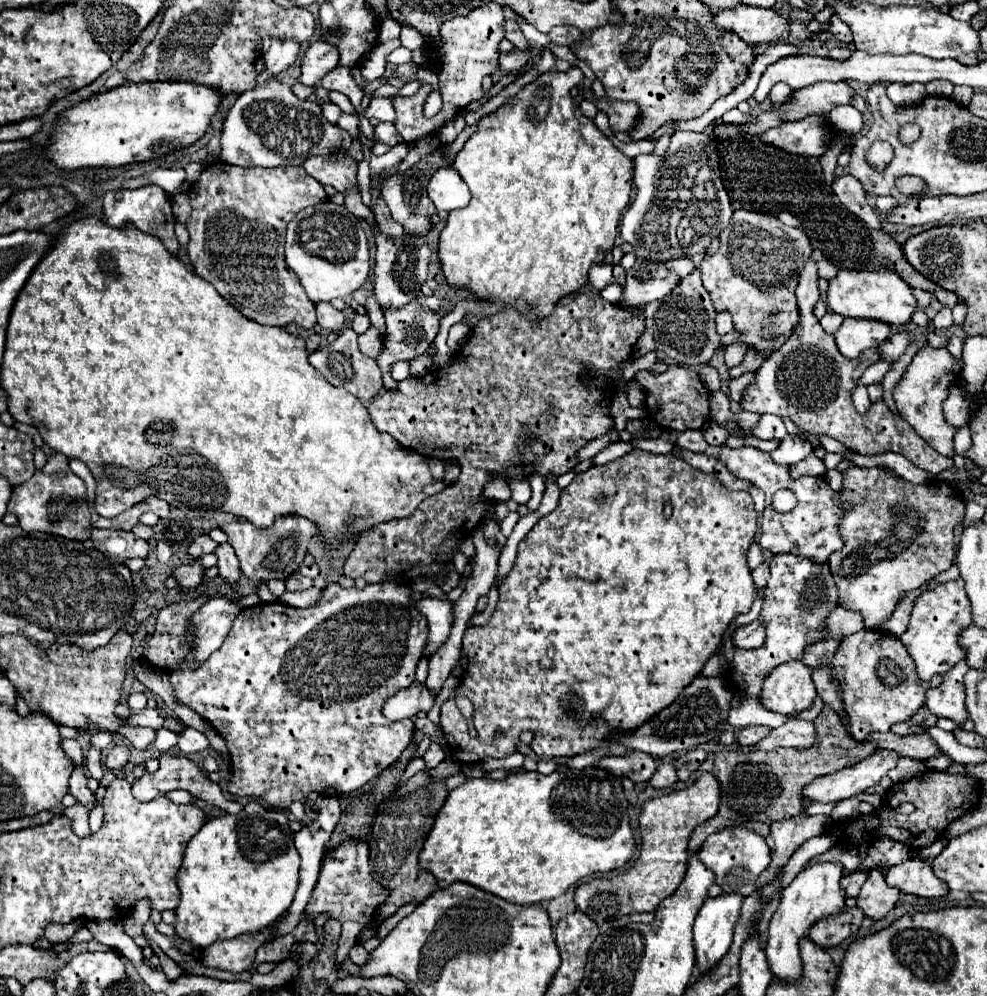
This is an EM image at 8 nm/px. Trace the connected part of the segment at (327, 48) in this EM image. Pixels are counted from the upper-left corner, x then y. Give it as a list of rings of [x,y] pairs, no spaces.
[[[322,40],[312,42],[302,60],[300,82],[304,86],[316,86],[320,82],[320,78],[326,72],[330,72],[336,64],[338,64],[338,54],[332,44],[326,44]]]

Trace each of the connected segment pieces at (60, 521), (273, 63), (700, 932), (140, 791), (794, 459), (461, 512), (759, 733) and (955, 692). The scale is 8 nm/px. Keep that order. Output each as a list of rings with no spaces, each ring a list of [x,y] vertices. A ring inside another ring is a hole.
[[[50,454],[46,464],[34,472],[30,480],[12,488],[8,502],[8,512],[18,518],[24,532],[46,532],[58,534],[70,540],[90,538],[90,508],[86,498],[86,484],[68,468],[68,458],[64,454]]]
[[[264,40],[264,54],[262,54],[264,64],[258,70],[256,86],[276,78],[286,68],[282,64],[292,66],[298,52],[300,52],[300,44],[296,44],[294,40],[290,42],[288,40]]]
[[[720,894],[708,898],[700,908],[694,922],[694,948],[702,972],[710,970],[728,952],[742,902],[744,896],[740,894]]]
[[[162,754],[162,756],[160,756],[160,768],[158,768],[154,774],[148,772],[146,776],[142,776],[140,780],[136,780],[136,782],[132,784],[134,796],[136,796],[138,800],[142,800],[142,802],[152,800],[152,798],[154,798],[156,794],[160,794],[160,792],[172,792],[172,790],[188,790],[188,792],[192,792],[196,798],[206,800],[206,802],[210,802],[210,804],[214,804],[214,806],[218,806],[218,808],[222,808],[222,810],[226,810],[226,812],[230,814],[238,814],[238,812],[242,810],[242,804],[226,800],[226,798],[222,796],[222,792],[220,792],[220,786],[218,786],[216,782],[212,782],[212,780],[206,776],[206,772],[200,770],[200,766],[198,766],[196,762],[192,762],[192,760],[184,758],[184,756]]]
[[[788,434],[784,442],[772,452],[774,462],[780,464],[798,464],[802,458],[806,458],[812,452],[812,444],[800,436],[800,434]]]
[[[582,290],[582,292],[576,292],[574,296],[564,296],[556,302],[554,306],[554,312],[550,316],[540,316],[536,318],[530,310],[516,310],[516,308],[508,308],[508,310],[502,310],[502,312],[496,312],[488,318],[482,318],[474,328],[472,328],[472,334],[468,336],[466,344],[462,348],[458,348],[452,356],[452,362],[448,368],[442,368],[442,370],[430,370],[426,376],[422,378],[406,378],[402,382],[398,382],[396,388],[392,390],[384,390],[382,396],[376,396],[370,404],[368,404],[368,412],[370,412],[370,418],[372,422],[376,424],[376,428],[380,432],[386,432],[390,434],[398,444],[402,444],[404,448],[410,448],[410,450],[416,450],[420,454],[444,454],[446,460],[456,460],[462,468],[462,474],[460,478],[444,488],[442,492],[426,498],[418,508],[416,512],[410,516],[410,518],[402,518],[402,520],[390,520],[390,522],[382,522],[378,524],[376,528],[370,528],[366,530],[362,536],[358,536],[358,542],[352,550],[352,554],[348,556],[346,564],[344,564],[344,576],[348,578],[358,578],[362,576],[368,584],[376,584],[376,582],[386,582],[386,580],[392,580],[392,578],[398,578],[400,574],[404,574],[404,580],[412,580],[412,578],[418,578],[418,576],[430,576],[432,580],[436,580],[440,584],[440,588],[444,592],[450,592],[452,588],[456,588],[460,584],[460,576],[456,574],[452,562],[448,562],[448,558],[452,556],[452,552],[456,550],[458,542],[462,538],[468,538],[470,532],[482,524],[482,518],[490,506],[490,500],[482,498],[480,496],[480,490],[482,486],[492,480],[492,478],[504,478],[506,482],[508,480],[516,480],[516,478],[530,478],[534,472],[540,472],[542,476],[546,476],[548,472],[554,472],[554,476],[560,476],[564,472],[568,472],[570,468],[576,466],[576,454],[578,450],[588,442],[588,440],[594,440],[602,434],[606,434],[614,422],[610,418],[610,400],[612,400],[612,386],[608,382],[608,376],[610,376],[610,370],[612,368],[618,368],[620,362],[624,362],[626,358],[632,356],[632,346],[636,344],[638,336],[644,332],[644,314],[642,310],[628,310],[628,308],[620,308],[616,304],[610,304],[606,302],[600,292],[596,290]],[[548,404],[554,406],[554,410],[548,410]],[[438,562],[446,562],[448,568],[450,568],[450,574],[446,580],[440,580],[438,578]]]
[[[746,726],[738,732],[738,744],[742,746],[752,746],[760,742],[764,736],[768,736],[770,728],[768,726]]]
[[[958,662],[952,670],[944,674],[944,680],[938,688],[930,688],[926,692],[926,708],[938,718],[950,718],[958,726],[968,720],[966,712],[966,692],[964,692],[964,674],[968,672],[968,664]]]

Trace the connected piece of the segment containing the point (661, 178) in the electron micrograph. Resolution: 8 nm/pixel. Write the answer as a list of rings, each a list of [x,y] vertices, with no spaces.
[[[676,132],[676,152],[668,152],[664,156],[640,154],[636,158],[634,186],[636,198],[634,204],[630,204],[622,216],[620,234],[624,242],[632,244],[634,254],[640,260],[668,262],[680,256],[702,256],[712,244],[712,240],[720,236],[720,232],[728,226],[732,218],[732,204],[720,180],[716,136],[710,138],[706,136],[706,132]]]

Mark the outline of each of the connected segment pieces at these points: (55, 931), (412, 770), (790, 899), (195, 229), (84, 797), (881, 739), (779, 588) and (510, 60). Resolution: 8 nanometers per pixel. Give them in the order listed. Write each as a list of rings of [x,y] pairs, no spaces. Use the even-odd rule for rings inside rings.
[[[68,922],[68,924],[48,924],[48,928],[44,930],[46,940],[54,942],[66,942],[68,938],[72,938],[82,926],[78,922]]]
[[[413,758],[407,765],[406,770],[400,778],[400,781],[398,783],[398,786],[396,788],[400,788],[404,782],[406,782],[409,778],[411,778],[416,773],[425,770],[427,767],[425,765],[425,762],[422,758]]]
[[[816,862],[816,864],[806,864],[798,876],[782,890],[780,904],[770,920],[768,928],[768,942],[766,942],[766,956],[768,964],[772,968],[772,974],[778,978],[786,980],[796,980],[800,972],[800,952],[798,952],[798,940],[806,936],[808,928],[828,916],[840,912],[844,906],[844,890],[840,888],[840,878],[844,876],[844,866],[840,862]]]
[[[214,162],[206,166],[200,178],[190,186],[188,196],[192,200],[192,214],[186,222],[190,232],[188,256],[194,272],[208,280],[238,312],[246,318],[268,324],[268,326],[288,326],[296,324],[302,328],[312,328],[316,324],[316,308],[308,300],[296,274],[284,264],[284,236],[288,222],[306,206],[316,206],[328,196],[324,186],[308,176],[302,166],[276,166],[276,168],[242,168],[224,162]]]
[[[74,766],[74,772],[70,776],[70,794],[78,798],[78,802],[86,804],[86,806],[92,806],[92,800],[94,800],[94,794],[86,788],[86,770],[84,766]]]
[[[872,732],[872,736],[868,736],[868,742],[874,742],[878,748],[896,750],[902,756],[922,758],[922,760],[926,760],[926,758],[940,752],[940,748],[926,734],[896,736],[892,732]]]
[[[778,554],[770,562],[770,580],[764,592],[764,606],[760,616],[772,618],[766,622],[766,642],[756,650],[734,648],[732,658],[732,684],[738,692],[746,696],[760,698],[762,680],[770,674],[772,668],[788,662],[802,660],[802,652],[806,644],[822,640],[820,628],[828,616],[828,612],[836,606],[836,584],[832,580],[828,564],[814,564],[806,558],[794,554]]]
[[[512,50],[512,52],[502,52],[500,54],[500,68],[506,72],[516,72],[524,68],[528,62],[528,52],[526,50]]]

